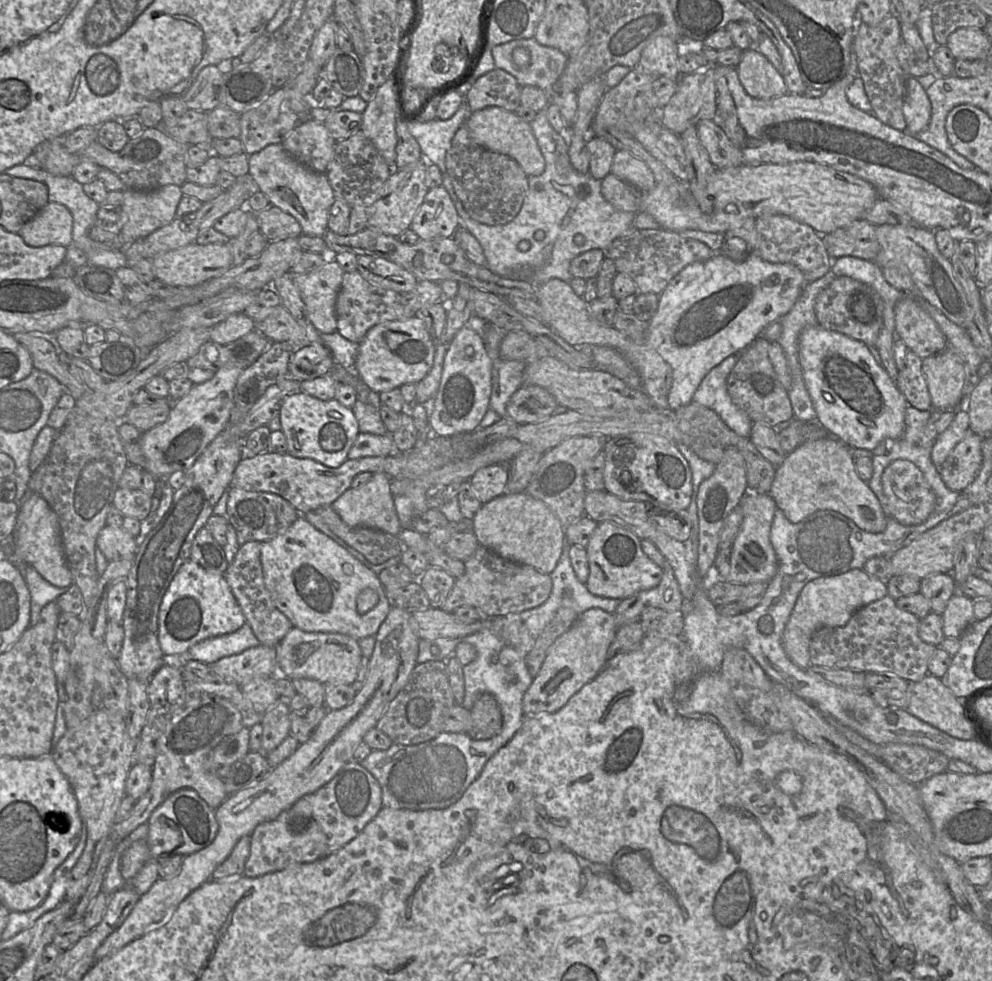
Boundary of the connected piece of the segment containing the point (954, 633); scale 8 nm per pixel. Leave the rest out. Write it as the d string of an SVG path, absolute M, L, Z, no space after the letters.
M956 592L942 614L945 637L961 638L975 621L973 599Z

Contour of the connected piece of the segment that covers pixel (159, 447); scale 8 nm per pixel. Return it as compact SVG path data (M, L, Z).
M225 366L219 368L213 378L194 384L191 390L170 406L168 419L142 435L144 470L158 481L177 471L188 470L205 448L224 429L230 419L234 403L234 389L243 370Z

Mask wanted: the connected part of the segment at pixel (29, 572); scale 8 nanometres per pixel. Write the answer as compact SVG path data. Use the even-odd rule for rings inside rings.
M27 566L22 577L30 594L30 626L34 626L39 620L42 608L56 601L67 588L52 585L31 566Z

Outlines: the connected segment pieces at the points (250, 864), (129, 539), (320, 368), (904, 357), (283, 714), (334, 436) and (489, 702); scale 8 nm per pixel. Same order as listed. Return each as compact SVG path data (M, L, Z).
M349 761L324 786L297 800L275 820L261 823L254 829L249 836L250 854L243 875L255 878L329 856L353 840L382 808L382 791L378 781L361 764Z
M107 524L99 532L96 546L108 561L124 559L132 561L138 543L135 537L124 529Z
M308 342L295 348L288 364L289 376L301 382L331 372L334 361L330 350L321 342Z
M895 336L895 352L898 375L894 380L907 404L915 409L932 410L931 397L922 372L922 358L906 348Z
M279 699L261 716L263 728L261 751L264 755L274 750L290 735L289 706Z
M301 391L282 399L278 415L281 432L287 441L287 453L297 458L313 459L331 468L339 467L348 459L348 452L360 432L350 408L335 399L320 400Z
M480 693L470 709L471 727L467 735L476 740L489 739L502 729L503 716L495 698L489 693Z

